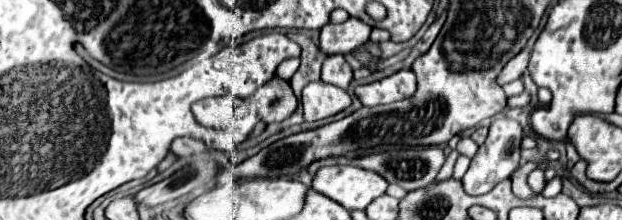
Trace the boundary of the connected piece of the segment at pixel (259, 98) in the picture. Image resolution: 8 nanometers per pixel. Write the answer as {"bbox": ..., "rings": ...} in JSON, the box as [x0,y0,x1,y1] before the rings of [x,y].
{"bbox":[245,77,298,122],"rings":[[[280,77],[266,83],[256,95],[250,96],[245,101],[257,106],[263,122],[277,120],[277,116],[281,114],[293,114],[298,105],[290,82],[282,81]]]}

